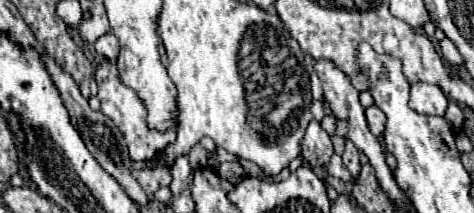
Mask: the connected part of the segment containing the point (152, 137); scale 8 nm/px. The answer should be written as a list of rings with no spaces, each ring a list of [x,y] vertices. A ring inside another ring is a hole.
[[[107,59],[101,61],[95,71],[95,81],[99,87],[97,97],[101,99],[101,113],[107,115],[123,133],[131,161],[153,161],[169,143],[175,141],[175,137],[177,137],[175,127],[169,127],[167,131],[155,131],[155,129],[147,127],[147,107],[145,107],[143,99],[139,99],[139,95],[135,95],[135,91],[131,91],[131,87],[127,87],[119,79],[119,71],[117,71],[115,63],[111,63]]]

